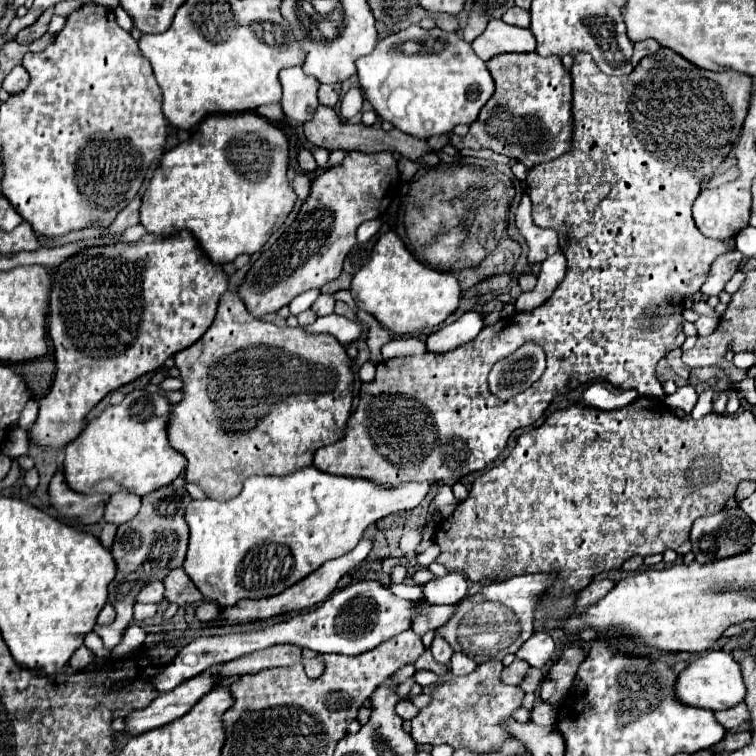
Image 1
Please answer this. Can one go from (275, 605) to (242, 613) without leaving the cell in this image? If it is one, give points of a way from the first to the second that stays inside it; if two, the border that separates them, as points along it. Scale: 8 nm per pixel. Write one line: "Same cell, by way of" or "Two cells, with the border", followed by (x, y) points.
Same cell, by way of (259, 604)

